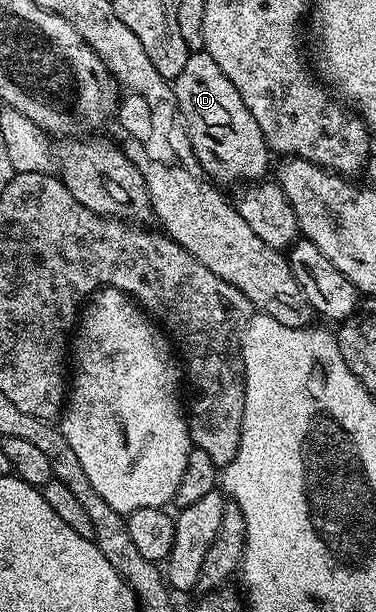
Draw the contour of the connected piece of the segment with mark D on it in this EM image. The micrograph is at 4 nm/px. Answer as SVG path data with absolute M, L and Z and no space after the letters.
M204 49L191 53L172 86L192 149L211 180L219 184L234 183L237 179L261 180L270 167L272 152L266 146L264 133L260 133L260 125L248 113L248 105L236 93L236 85L224 77L224 69L212 61L210 54Z

